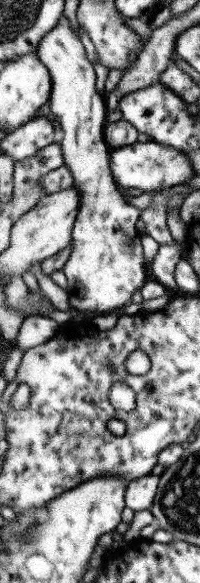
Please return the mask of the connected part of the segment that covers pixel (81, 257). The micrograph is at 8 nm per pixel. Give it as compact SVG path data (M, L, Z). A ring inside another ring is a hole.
M61 16L50 32L47 32L36 46L39 62L47 68L51 76L50 94L48 97L49 114L59 123L63 132L57 144L61 147L63 165L72 176L72 186L79 193L79 208L71 232L71 254L63 263L61 272L66 278L67 300L73 313L92 317L103 313L115 312L123 306L131 294L148 279L147 266L143 260L140 232L136 231L135 222L139 220L139 208L129 205L119 194L117 186L109 171L109 146L105 144L102 130L106 124L105 95L95 90L95 73L93 66L85 57L85 50L78 39L73 18Z

